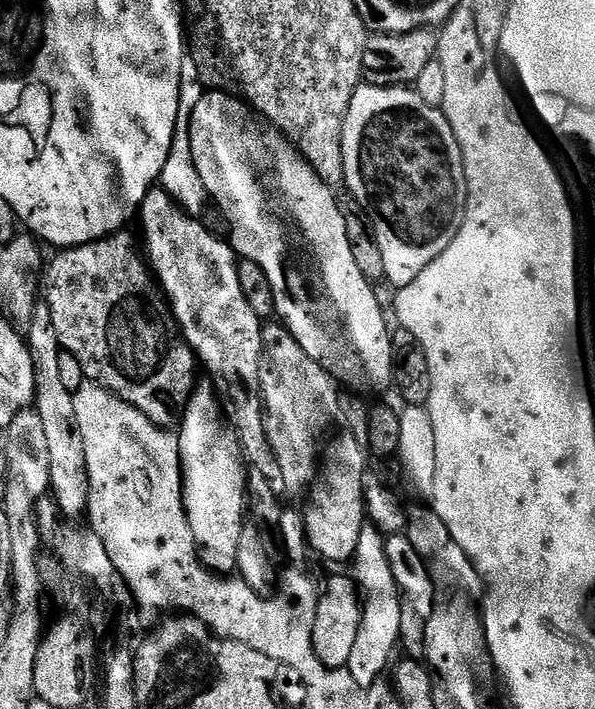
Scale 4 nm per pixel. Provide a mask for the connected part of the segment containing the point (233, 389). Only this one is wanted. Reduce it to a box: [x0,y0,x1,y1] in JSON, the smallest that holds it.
[138,186,286,494]

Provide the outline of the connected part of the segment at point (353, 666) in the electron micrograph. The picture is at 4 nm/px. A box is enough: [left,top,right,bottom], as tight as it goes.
[347,522,402,690]

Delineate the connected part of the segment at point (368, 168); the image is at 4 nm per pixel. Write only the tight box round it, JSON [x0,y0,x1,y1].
[342,83,456,290]

